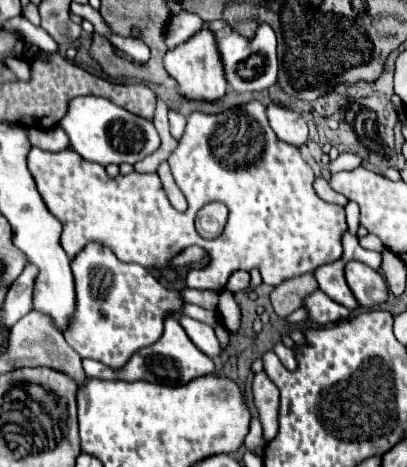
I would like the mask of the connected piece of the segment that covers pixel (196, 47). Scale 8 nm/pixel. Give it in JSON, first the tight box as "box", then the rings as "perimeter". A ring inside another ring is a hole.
{"box":[163,27,225,103],"perimeter":[[[203,27],[195,37],[191,37],[187,43],[179,45],[177,49],[167,51],[163,63],[165,71],[177,81],[179,95],[185,101],[207,101],[213,103],[225,95],[225,77],[223,77],[223,65],[219,61],[219,51],[215,49],[217,41],[215,35]]]}

